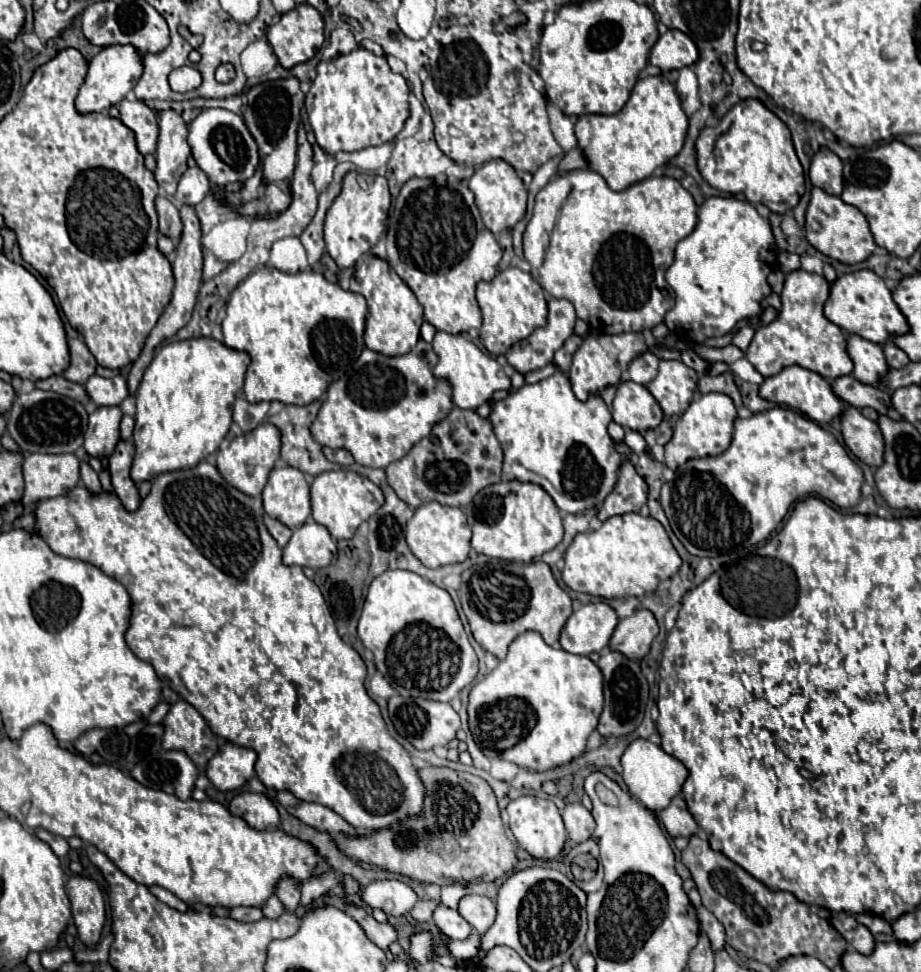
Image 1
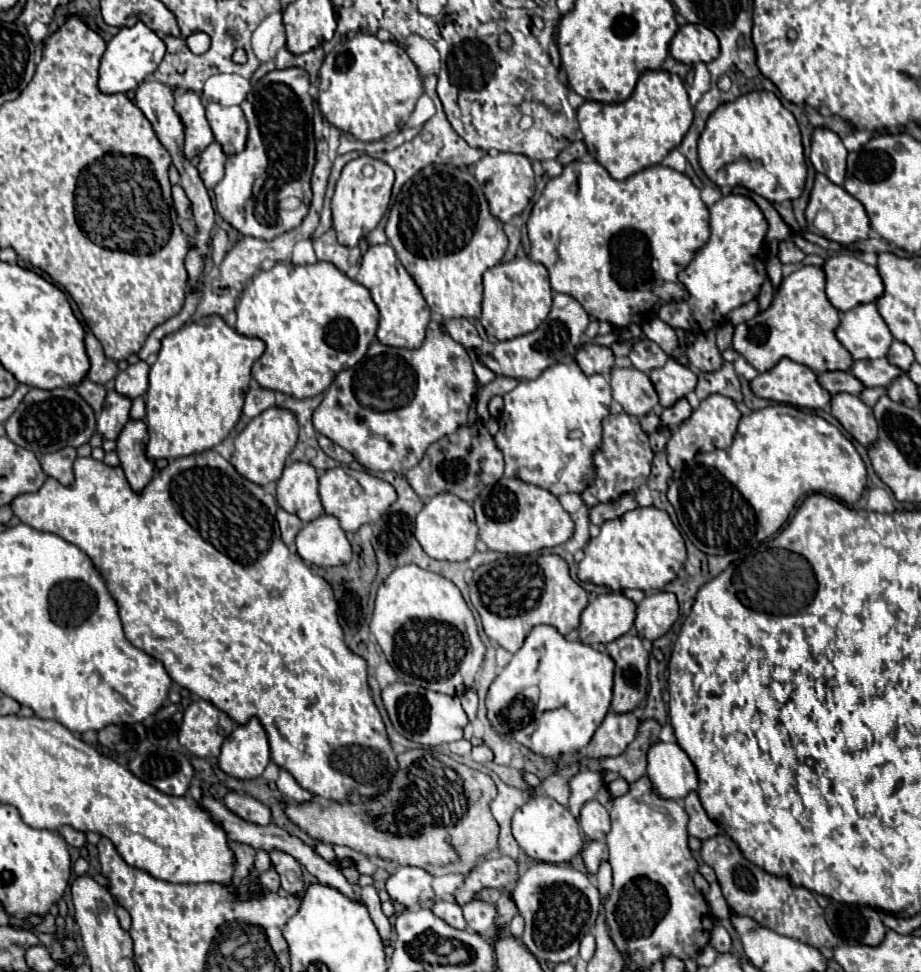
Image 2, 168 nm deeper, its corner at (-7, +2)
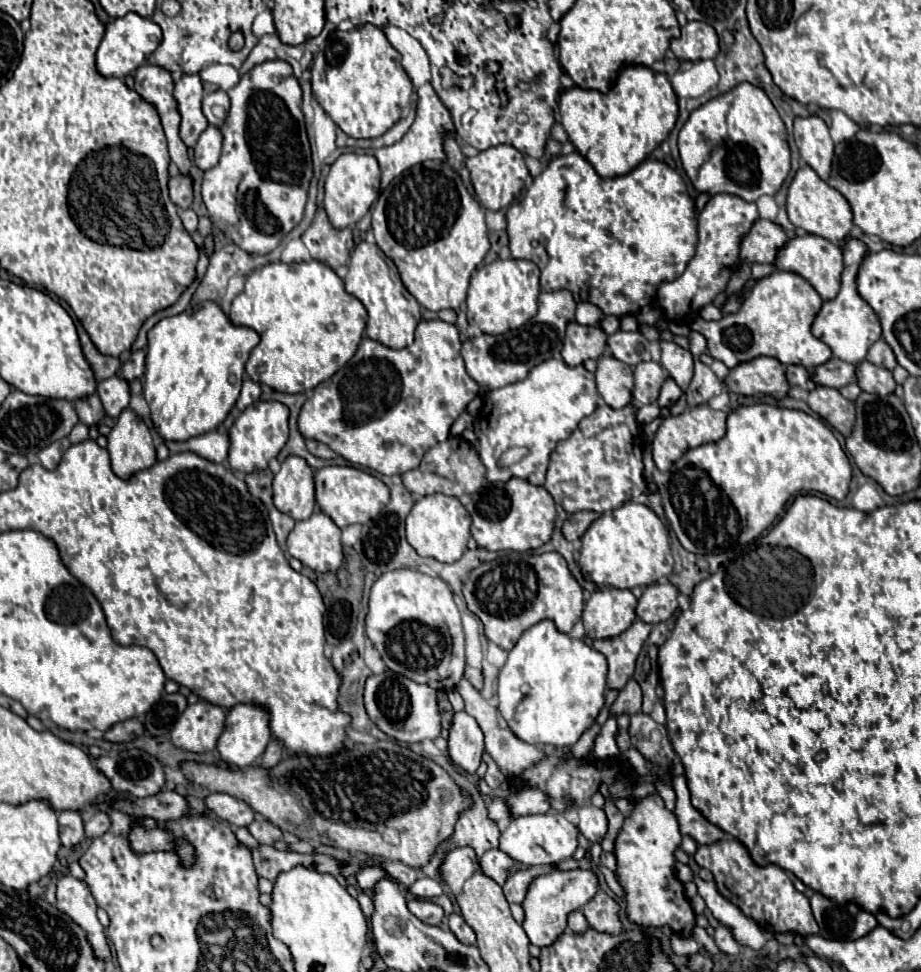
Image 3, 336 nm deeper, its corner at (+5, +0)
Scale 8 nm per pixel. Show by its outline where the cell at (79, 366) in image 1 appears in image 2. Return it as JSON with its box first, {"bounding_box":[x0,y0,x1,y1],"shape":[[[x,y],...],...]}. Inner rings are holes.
{"bounding_box":[85,333,119,385],"shape":[[[93,333],[85,335],[85,349],[87,349],[87,355],[89,355],[89,363],[91,363],[87,379],[93,381],[93,383],[101,383],[101,385],[109,383],[119,371],[117,363],[103,355],[103,347]]]}

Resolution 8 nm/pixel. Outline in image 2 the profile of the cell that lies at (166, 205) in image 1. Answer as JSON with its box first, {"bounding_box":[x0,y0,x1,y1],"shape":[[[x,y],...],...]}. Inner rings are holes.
{"bounding_box":[173,185,191,219],"shape":[[[179,185],[173,187],[173,205],[175,205],[175,211],[179,217],[183,219],[189,219],[191,217],[191,205],[189,205],[189,199],[185,197],[183,189]]]}

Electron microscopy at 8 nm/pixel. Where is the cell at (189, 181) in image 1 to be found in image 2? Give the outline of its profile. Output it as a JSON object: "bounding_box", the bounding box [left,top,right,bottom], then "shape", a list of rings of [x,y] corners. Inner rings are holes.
{"bounding_box":[197,143,225,189],"shape":[[[211,143],[199,157],[197,169],[203,179],[203,185],[207,189],[213,189],[221,177],[223,177],[223,165],[225,165],[225,155],[221,153],[221,147],[217,143]]]}

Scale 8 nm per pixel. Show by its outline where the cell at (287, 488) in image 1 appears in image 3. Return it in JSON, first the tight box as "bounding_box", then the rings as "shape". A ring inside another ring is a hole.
{"bounding_box":[273,457,315,521],"shape":[[[287,457],[273,479],[273,505],[295,521],[309,519],[315,511],[313,471],[301,457]]]}

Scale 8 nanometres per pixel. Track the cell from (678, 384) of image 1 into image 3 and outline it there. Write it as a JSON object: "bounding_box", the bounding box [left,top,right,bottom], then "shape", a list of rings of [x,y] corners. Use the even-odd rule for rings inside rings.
{"bounding_box":[633,361,667,405],"shape":[[[645,361],[635,367],[633,375],[635,375],[633,401],[637,405],[655,403],[661,391],[661,383],[667,379],[667,371],[655,361]]]}

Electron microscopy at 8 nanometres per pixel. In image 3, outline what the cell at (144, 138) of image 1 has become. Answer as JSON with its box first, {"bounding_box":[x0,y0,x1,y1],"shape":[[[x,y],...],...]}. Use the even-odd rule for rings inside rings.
{"bounding_box":[135,63,191,173],"shape":[[[145,63],[135,71],[135,91],[159,111],[171,161],[179,167],[181,173],[189,173],[191,161],[187,157],[187,145],[179,137],[181,115],[177,111],[177,101],[173,97],[173,77],[165,67]]]}

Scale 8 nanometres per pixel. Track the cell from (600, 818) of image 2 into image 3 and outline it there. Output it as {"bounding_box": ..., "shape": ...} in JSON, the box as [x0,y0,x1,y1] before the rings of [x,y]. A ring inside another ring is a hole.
{"bounding_box":[577,803,607,843],"shape":[[[587,803],[585,807],[579,809],[579,825],[577,827],[591,843],[601,843],[601,839],[607,833],[607,815],[603,809]]]}

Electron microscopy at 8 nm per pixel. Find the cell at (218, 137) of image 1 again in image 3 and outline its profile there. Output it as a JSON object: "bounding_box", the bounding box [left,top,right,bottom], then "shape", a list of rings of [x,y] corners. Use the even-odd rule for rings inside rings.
{"bounding_box":[203,89,229,127],"shape":[[[217,89],[217,91],[211,91],[205,95],[203,99],[203,111],[205,111],[205,117],[211,125],[215,127],[221,127],[223,121],[225,121],[225,115],[229,113],[229,97],[223,89]]]}

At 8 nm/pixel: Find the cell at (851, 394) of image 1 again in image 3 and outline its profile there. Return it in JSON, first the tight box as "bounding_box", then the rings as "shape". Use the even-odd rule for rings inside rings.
{"bounding_box":[785,365,813,389],"shape":[[[787,365],[785,367],[785,375],[787,375],[787,381],[789,385],[799,385],[803,389],[813,389],[813,383],[809,383],[809,371],[801,365]]]}

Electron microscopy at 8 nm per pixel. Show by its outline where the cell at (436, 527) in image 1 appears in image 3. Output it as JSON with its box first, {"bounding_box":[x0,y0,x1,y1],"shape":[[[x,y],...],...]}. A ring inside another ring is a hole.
{"bounding_box":[407,493,471,563],"shape":[[[433,493],[433,495],[421,497],[413,505],[413,509],[407,517],[407,541],[411,543],[411,547],[421,557],[433,557],[433,559],[443,561],[443,563],[453,563],[467,549],[467,541],[471,537],[469,527],[471,527],[469,513],[459,503],[457,497],[449,497],[449,495],[443,495],[443,493]]]}

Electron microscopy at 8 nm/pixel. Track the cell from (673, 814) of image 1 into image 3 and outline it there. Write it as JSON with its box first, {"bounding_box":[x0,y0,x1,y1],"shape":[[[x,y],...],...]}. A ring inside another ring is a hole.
{"bounding_box":[673,775,723,845],"shape":[[[677,775],[673,779],[673,791],[677,795],[677,805],[675,805],[675,817],[679,821],[681,833],[691,835],[699,845],[711,845],[719,839],[723,839],[723,831],[709,823],[693,805],[689,797],[689,787],[685,775]]]}

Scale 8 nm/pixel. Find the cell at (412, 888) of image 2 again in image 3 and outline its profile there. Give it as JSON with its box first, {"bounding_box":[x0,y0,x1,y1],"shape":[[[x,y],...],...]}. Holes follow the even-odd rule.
{"bounding_box":[409,877,445,899],"shape":[[[419,877],[417,883],[409,887],[409,891],[419,899],[431,899],[431,897],[437,897],[437,895],[445,893],[443,885],[435,879],[431,879],[431,877]]]}

